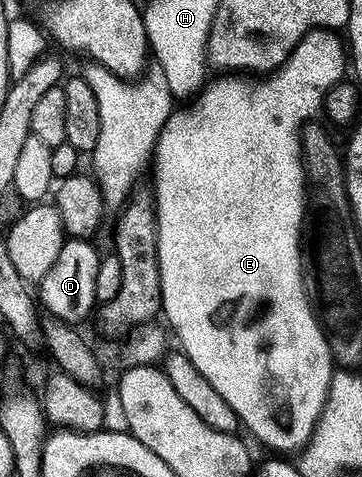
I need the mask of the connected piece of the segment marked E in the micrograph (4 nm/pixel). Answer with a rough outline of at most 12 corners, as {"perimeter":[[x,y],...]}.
{"perimeter":[[307,31],[156,138],[163,318],[269,452],[334,364],[300,272]]}

